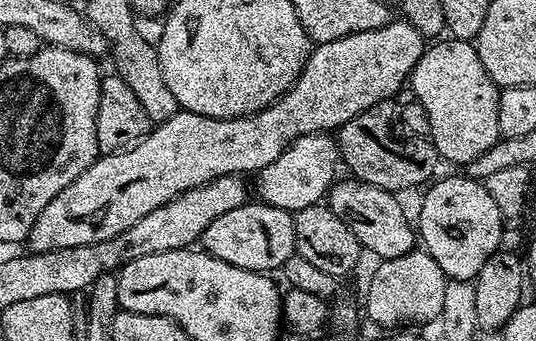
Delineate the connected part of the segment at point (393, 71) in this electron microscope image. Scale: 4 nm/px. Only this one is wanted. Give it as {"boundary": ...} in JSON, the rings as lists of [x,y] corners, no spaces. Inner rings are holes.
{"boundary":[[[392,19],[388,21],[385,27],[381,27],[377,31],[361,31],[354,33],[348,37],[341,39],[333,39],[332,41],[324,41],[316,44],[311,51],[311,57],[305,63],[305,67],[301,71],[298,79],[289,87],[288,93],[281,95],[269,107],[265,107],[261,111],[257,111],[248,117],[234,117],[233,119],[217,119],[216,117],[197,117],[193,113],[186,111],[180,112],[174,117],[165,119],[162,123],[156,124],[148,133],[146,139],[139,142],[138,145],[133,146],[131,149],[126,149],[120,153],[109,153],[101,155],[91,164],[87,170],[81,175],[77,175],[77,179],[73,183],[69,183],[69,187],[65,191],[61,191],[57,197],[49,199],[49,207],[43,209],[41,215],[37,215],[37,219],[33,223],[33,231],[29,231],[26,239],[26,244],[33,253],[44,253],[45,251],[57,251],[60,245],[88,245],[89,243],[101,243],[106,237],[116,237],[121,235],[123,229],[128,229],[131,222],[137,219],[145,219],[145,215],[149,211],[153,211],[157,205],[164,205],[169,203],[172,197],[181,195],[185,191],[189,191],[193,187],[201,187],[205,183],[209,183],[218,177],[225,175],[250,175],[258,174],[262,166],[273,163],[273,159],[277,155],[281,155],[283,150],[287,149],[294,143],[297,138],[304,133],[326,133],[329,127],[338,127],[344,125],[348,117],[356,117],[361,115],[363,109],[373,107],[373,103],[378,101],[388,100],[389,95],[395,95],[399,88],[404,88],[405,79],[410,78],[411,68],[419,61],[419,54],[421,52],[421,44],[424,42],[424,37],[419,34],[417,27],[413,27],[409,22],[402,19]]]}

